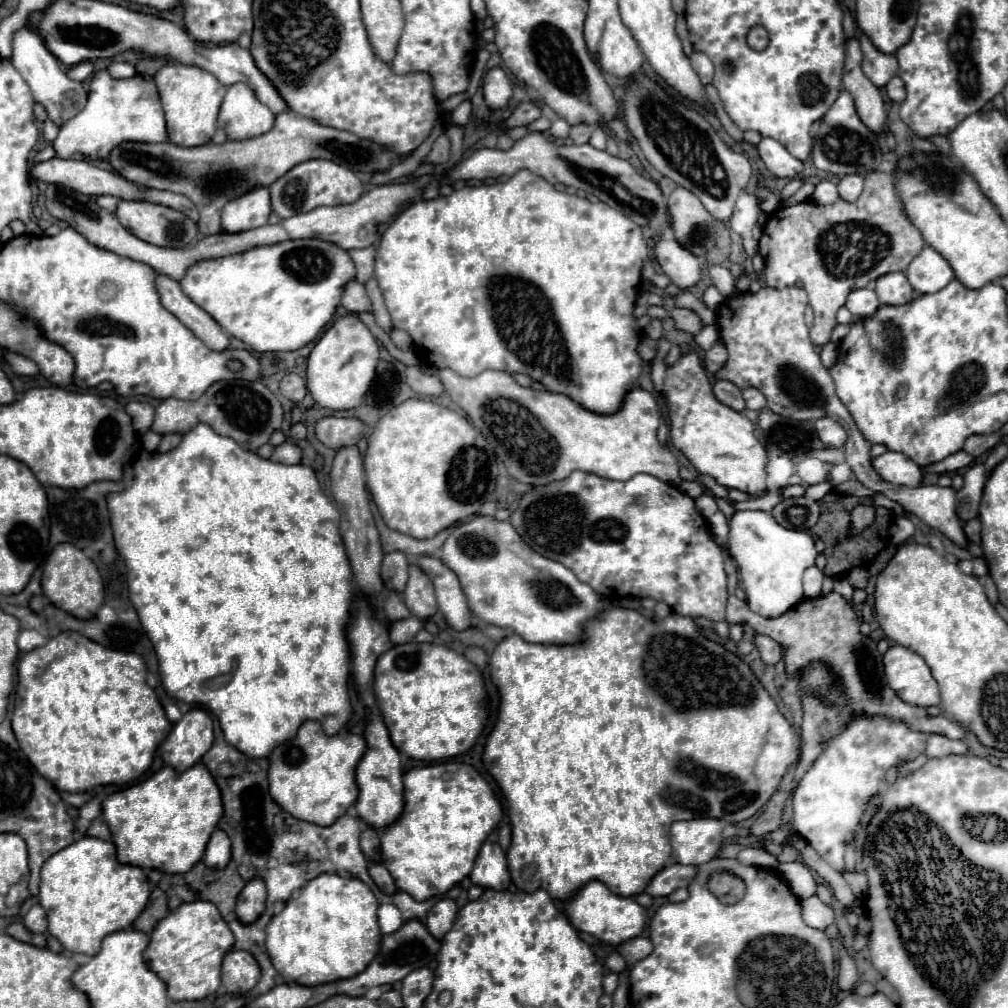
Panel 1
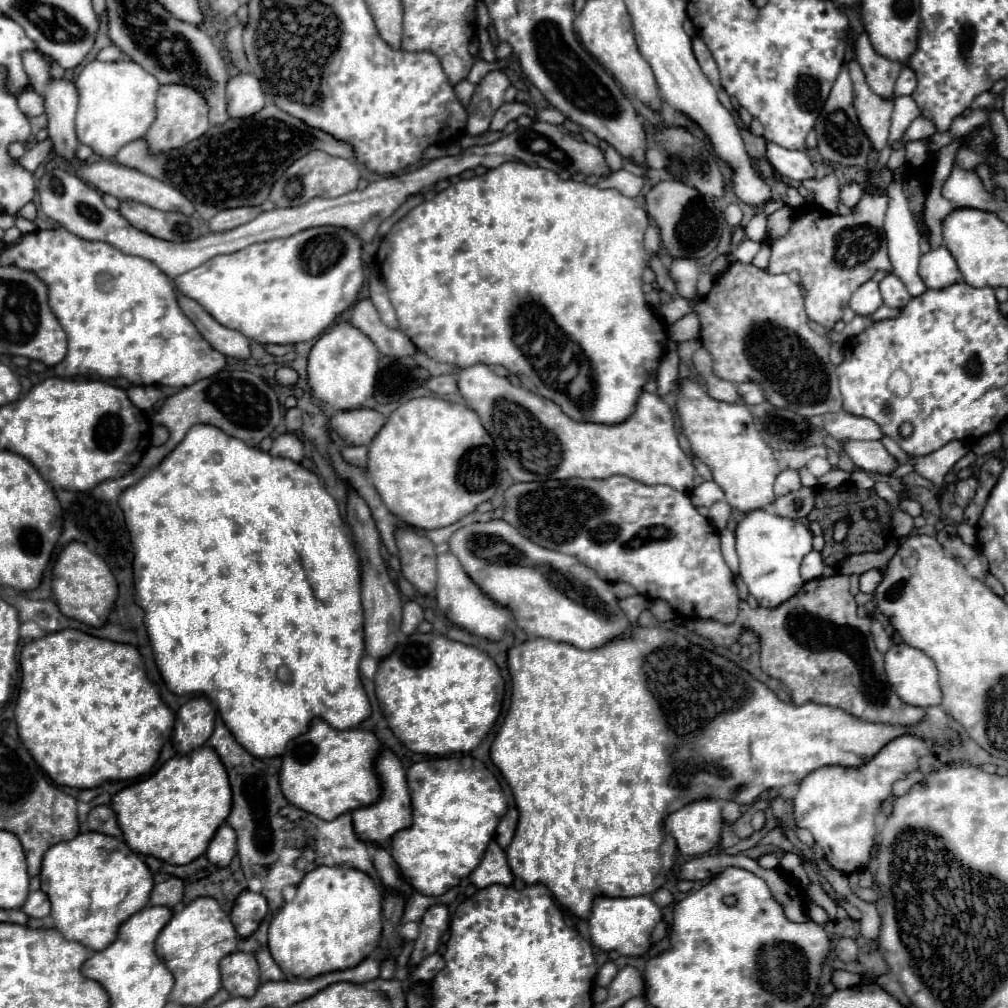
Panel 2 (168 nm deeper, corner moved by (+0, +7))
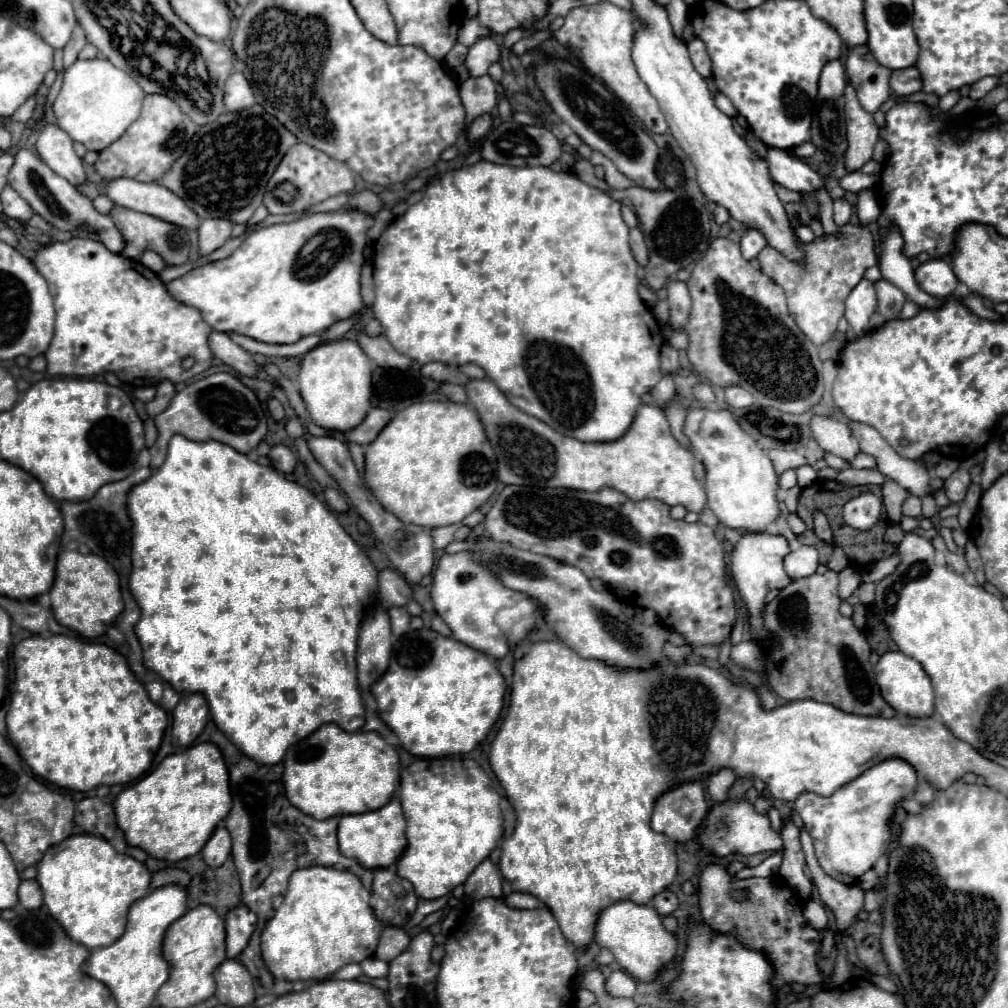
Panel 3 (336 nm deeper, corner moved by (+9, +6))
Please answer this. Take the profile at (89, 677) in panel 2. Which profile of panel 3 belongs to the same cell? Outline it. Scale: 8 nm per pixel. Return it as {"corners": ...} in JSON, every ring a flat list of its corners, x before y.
{"corners":[[54,635,48,639,28,637,28,639,20,641,14,647,12,657,14,657,14,667,16,667,16,679,14,679,14,691,10,697,10,709,6,714,7,736,12,745,18,749,18,753,22,755,22,759,28,763,28,767,34,771,34,775,38,775,58,787,72,789,72,791,92,791,98,785,135,783,134,780,147,775,145,773,151,769,152,759,160,747,160,741,162,741,164,729,169,724,169,719,162,707,158,707,156,703,150,701,144,685,134,677,128,663,124,661,124,655,120,655,116,649,96,641,85,641,76,637,68,637,68,635]]}

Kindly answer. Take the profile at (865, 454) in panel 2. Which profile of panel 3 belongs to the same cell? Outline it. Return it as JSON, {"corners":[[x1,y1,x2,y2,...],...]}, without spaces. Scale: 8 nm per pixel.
{"corners":[[814,415,810,425,814,439,826,453,838,455,846,461,852,461,860,453,860,445,856,443,856,437,848,431,848,425,820,415]]}

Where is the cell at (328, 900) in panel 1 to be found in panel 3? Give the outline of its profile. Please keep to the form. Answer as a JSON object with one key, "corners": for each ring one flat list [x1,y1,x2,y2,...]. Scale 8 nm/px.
{"corners":[[308,867,298,869,290,877,286,895,273,900,274,917,262,931,262,959,276,979,324,979,348,963,360,963,372,957,378,945,382,923,376,919,370,907,370,891,350,871,338,871,334,867]]}

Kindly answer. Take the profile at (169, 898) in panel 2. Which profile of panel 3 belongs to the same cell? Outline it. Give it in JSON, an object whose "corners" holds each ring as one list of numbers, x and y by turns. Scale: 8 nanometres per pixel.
{"corners":[[168,867,168,869,162,869,162,871,158,871,158,873,152,875,150,891,160,889,160,887,166,887,166,885,186,887,188,883,190,883,190,877,188,877,186,871,182,871,182,869,174,869,174,867]]}

